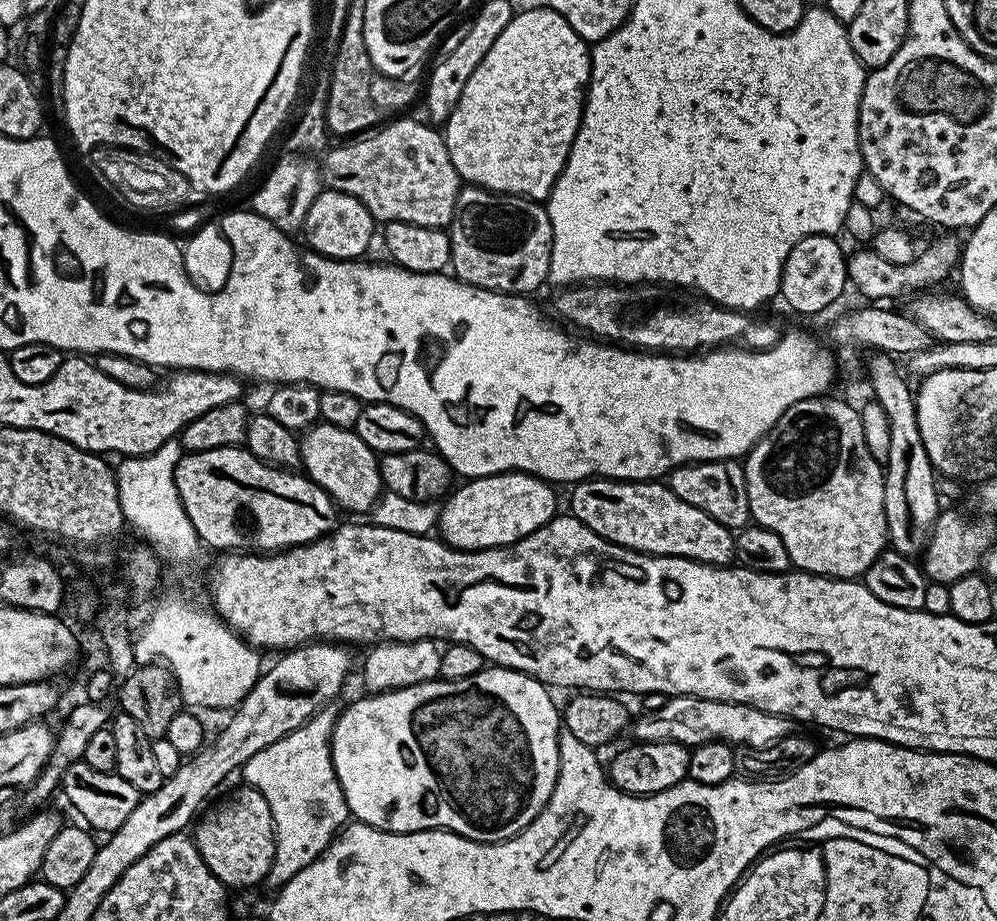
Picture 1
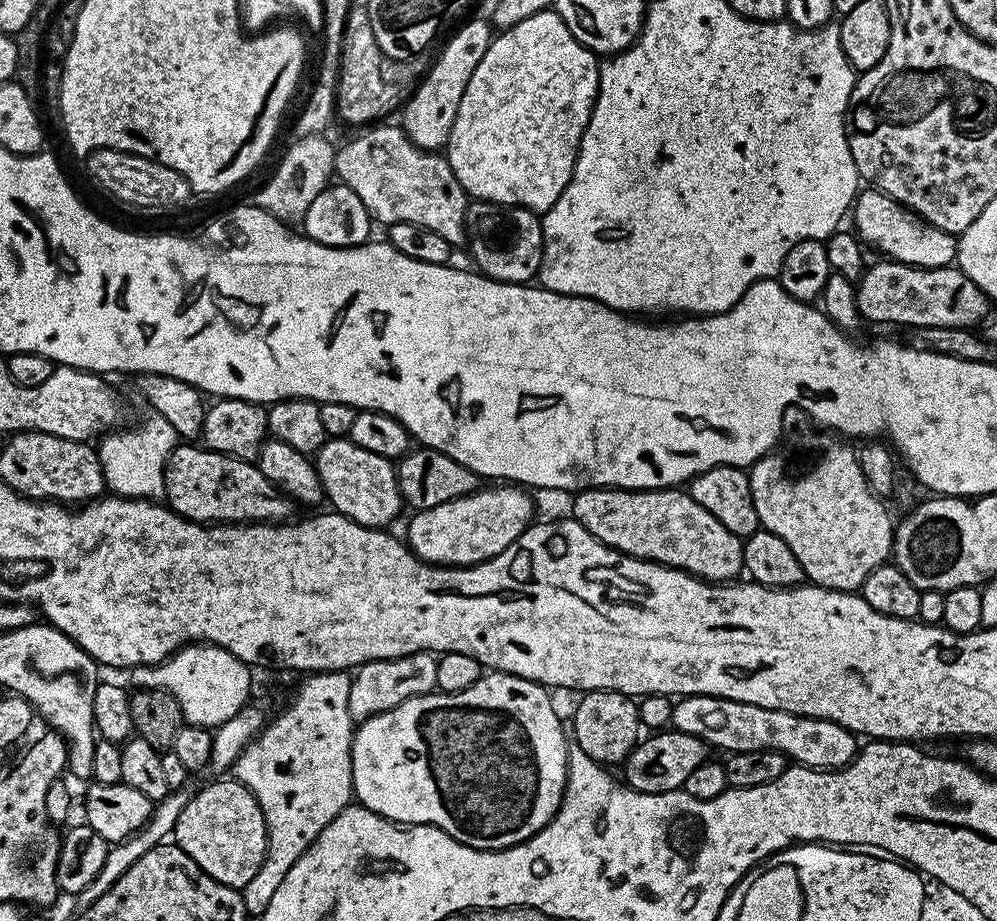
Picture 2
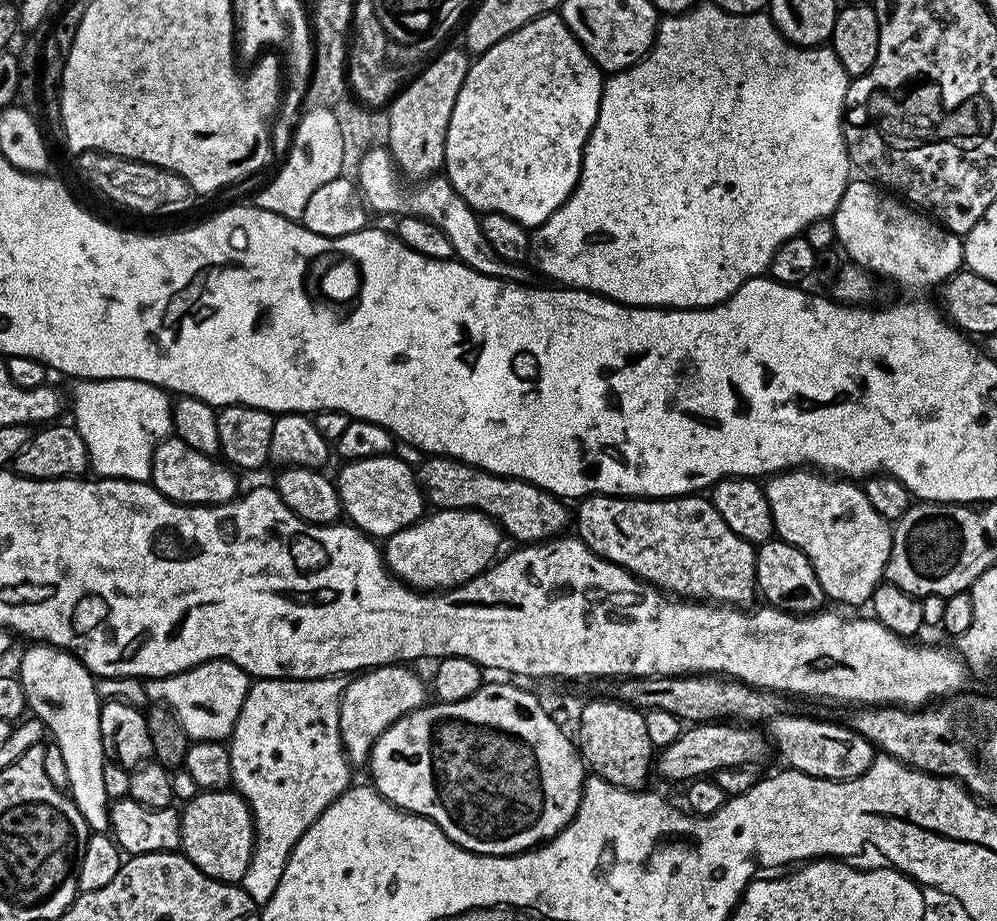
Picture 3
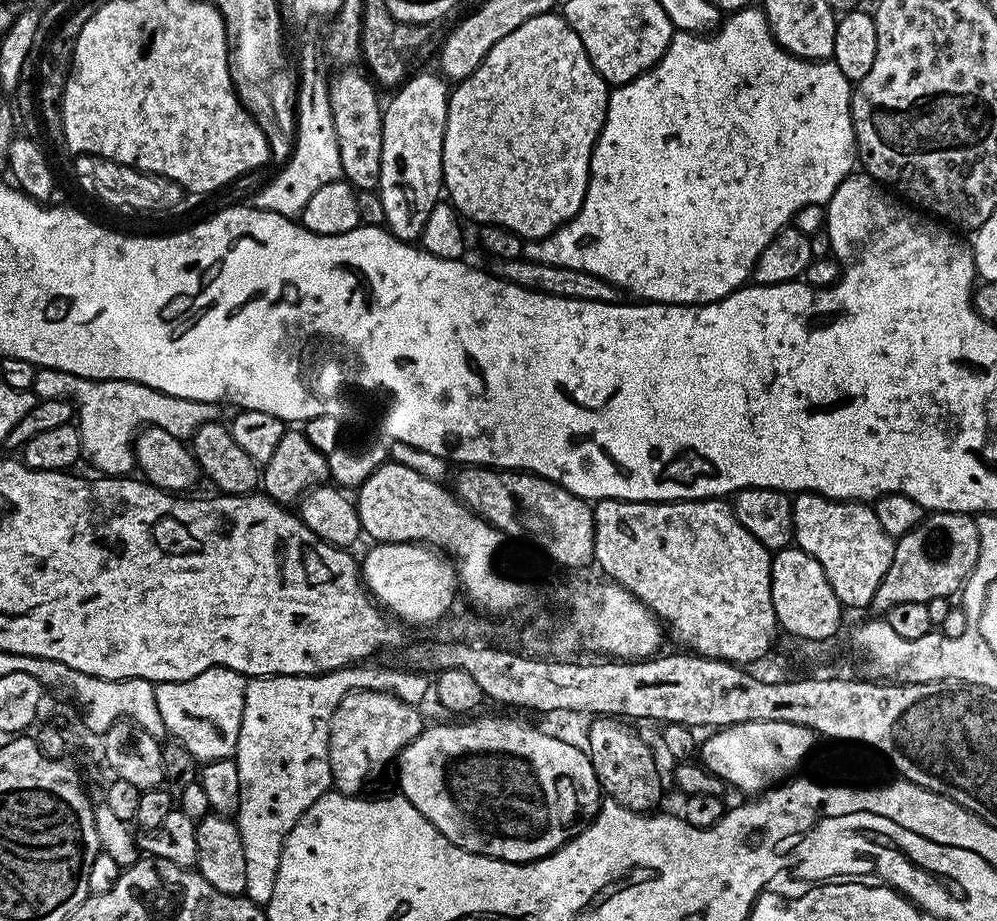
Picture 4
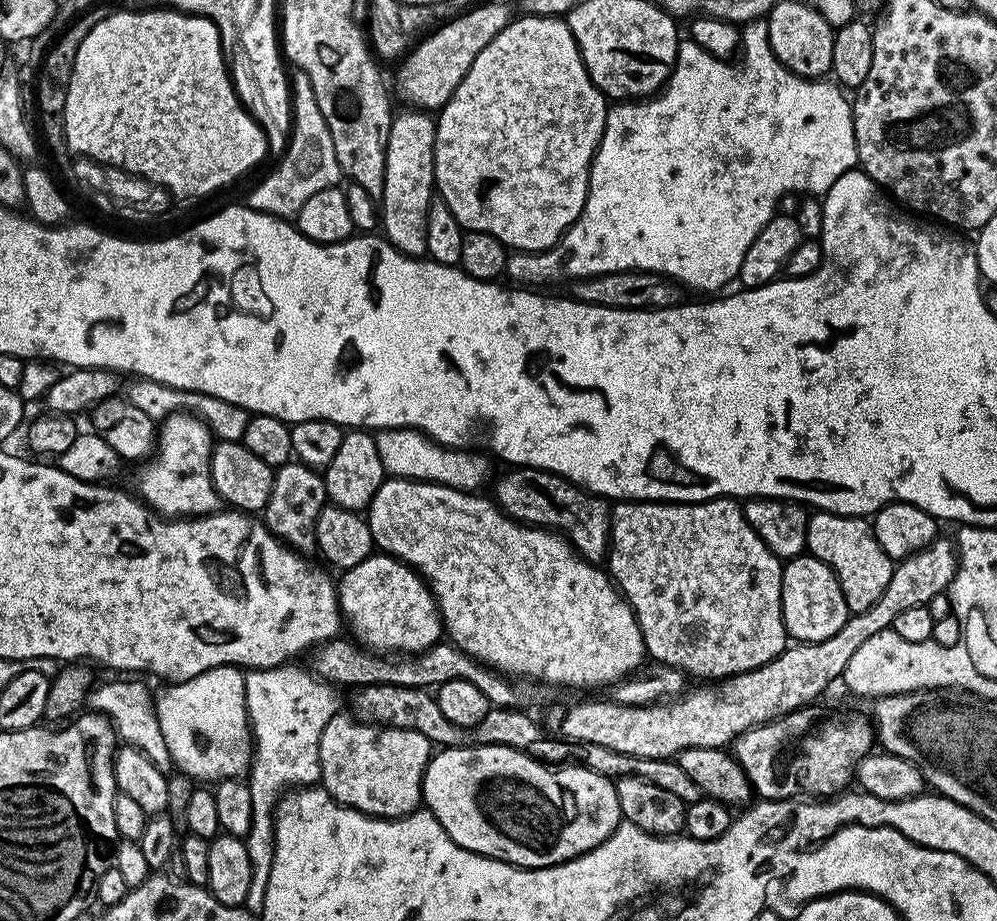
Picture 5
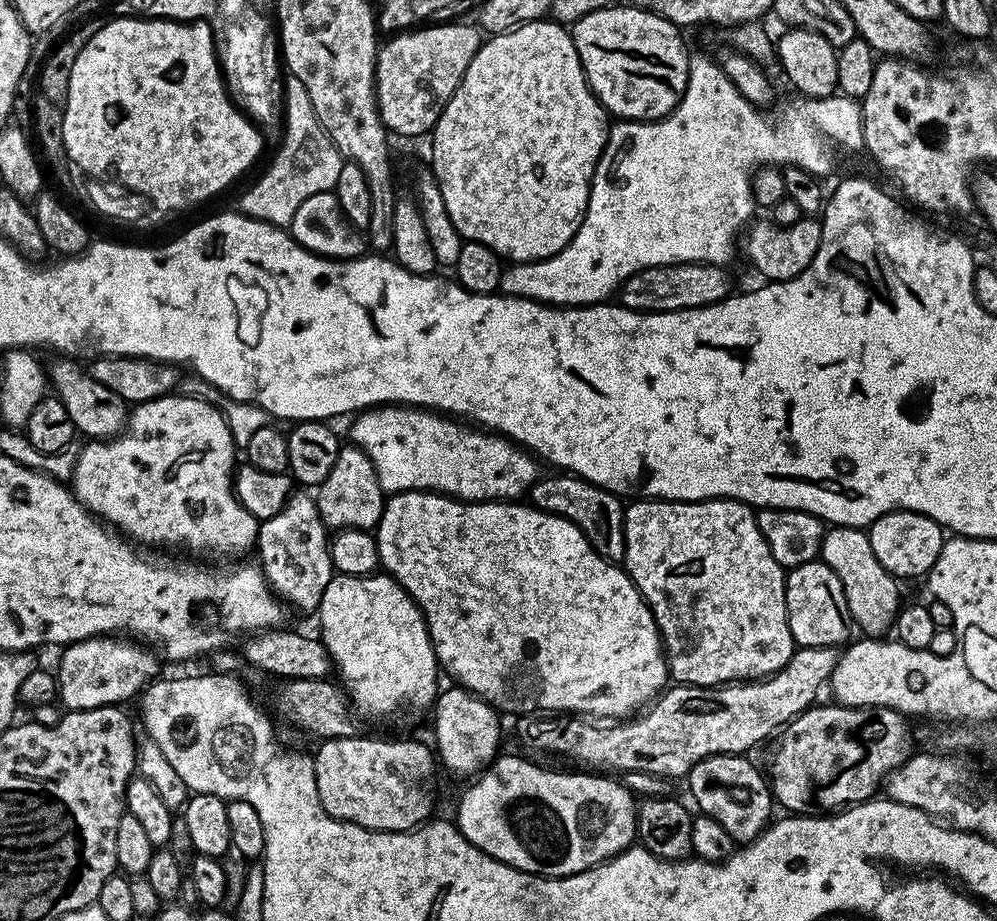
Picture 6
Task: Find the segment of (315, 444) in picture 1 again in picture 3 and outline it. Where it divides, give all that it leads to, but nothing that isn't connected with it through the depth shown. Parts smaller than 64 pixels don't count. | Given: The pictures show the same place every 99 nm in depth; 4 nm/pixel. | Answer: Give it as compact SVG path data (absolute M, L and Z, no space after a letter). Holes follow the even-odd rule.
M399 455L350 460L339 466L340 473L335 474L334 483L340 506L343 515L360 531L373 538L387 538L425 515L426 501L417 473Z

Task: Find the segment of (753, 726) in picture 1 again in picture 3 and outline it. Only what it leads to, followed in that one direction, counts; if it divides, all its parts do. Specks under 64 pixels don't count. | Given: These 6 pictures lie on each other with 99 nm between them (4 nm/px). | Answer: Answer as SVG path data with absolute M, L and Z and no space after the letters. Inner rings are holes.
M775 716L767 721L766 732L771 743L780 751L787 767L793 772L801 772L814 778L823 780L853 780L866 770L870 770L873 760L878 752L874 745L862 738L845 723L834 724L830 720L815 720L812 716Z

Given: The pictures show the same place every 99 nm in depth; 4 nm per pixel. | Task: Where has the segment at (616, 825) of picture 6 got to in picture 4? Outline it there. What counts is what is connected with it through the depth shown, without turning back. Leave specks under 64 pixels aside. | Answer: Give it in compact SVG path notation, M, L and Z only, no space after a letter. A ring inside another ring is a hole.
M480 716L468 718L465 724L436 724L425 727L418 738L404 747L398 757L398 769L400 768L400 788L409 802L414 805L434 827L450 842L454 842L467 852L476 852L479 856L492 856L495 860L508 860L511 864L526 864L530 860L541 860L544 856L556 852L564 847L569 840L574 839L583 828L588 827L600 811L602 803L602 789L598 778L594 774L594 766L583 747L575 748L548 732L539 732L520 720L511 720L508 716Z

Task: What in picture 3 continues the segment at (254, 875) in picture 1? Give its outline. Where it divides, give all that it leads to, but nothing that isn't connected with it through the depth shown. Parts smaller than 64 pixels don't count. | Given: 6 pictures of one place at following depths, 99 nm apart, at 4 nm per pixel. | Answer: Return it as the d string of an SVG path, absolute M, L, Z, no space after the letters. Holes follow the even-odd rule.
M201 791L181 811L180 843L183 855L208 877L224 883L241 883L254 846L254 822L250 807L237 791Z

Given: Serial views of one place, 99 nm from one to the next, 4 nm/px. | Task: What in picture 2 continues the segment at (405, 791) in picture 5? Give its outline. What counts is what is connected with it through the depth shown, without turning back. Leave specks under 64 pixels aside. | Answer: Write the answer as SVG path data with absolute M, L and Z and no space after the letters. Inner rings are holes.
M415 652L393 660L375 660L355 669L350 686L350 714L353 721L363 722L382 714L415 696L424 696L436 688L437 657L430 652Z

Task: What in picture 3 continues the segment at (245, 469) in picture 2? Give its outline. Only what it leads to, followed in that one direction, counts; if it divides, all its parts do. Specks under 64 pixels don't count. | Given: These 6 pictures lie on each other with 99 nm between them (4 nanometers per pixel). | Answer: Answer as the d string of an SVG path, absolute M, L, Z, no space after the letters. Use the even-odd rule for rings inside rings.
M173 434L156 445L150 483L163 496L179 504L224 504L237 499L235 475L227 463L194 450L194 446L186 446L186 442Z

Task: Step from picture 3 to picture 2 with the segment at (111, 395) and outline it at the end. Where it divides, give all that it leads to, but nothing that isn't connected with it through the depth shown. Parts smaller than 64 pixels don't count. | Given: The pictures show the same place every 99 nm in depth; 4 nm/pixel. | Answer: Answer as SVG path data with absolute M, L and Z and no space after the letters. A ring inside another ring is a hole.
M148 414L137 428L120 431L109 431L99 441L101 444L98 444L107 491L117 496L159 501L164 496L164 468L168 464L170 454L178 446L174 426L170 426L166 418Z

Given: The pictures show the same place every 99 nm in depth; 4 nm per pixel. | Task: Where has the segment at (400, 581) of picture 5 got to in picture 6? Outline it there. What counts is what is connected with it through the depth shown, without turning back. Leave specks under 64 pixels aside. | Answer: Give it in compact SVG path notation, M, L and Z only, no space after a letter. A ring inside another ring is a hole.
M341 574L333 575L330 586L326 586L326 590L322 594L322 602L318 609L318 617L320 616L320 632L319 639L323 640L328 657L332 660L333 669L338 673L339 683L342 685L357 717L369 716L372 720L384 720L387 716L392 716L395 712L400 712L405 708L408 712L420 712L424 707L435 705L438 695L438 687L436 688L436 672L438 673L438 665L436 655L434 654L434 646L432 639L428 633L428 623L424 620L424 615L420 613L420 608L414 601L408 597L408 591L399 584L397 580L393 580L387 574L371 574L367 576L345 576Z

